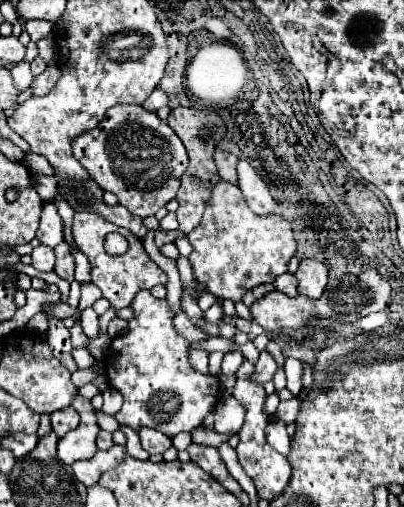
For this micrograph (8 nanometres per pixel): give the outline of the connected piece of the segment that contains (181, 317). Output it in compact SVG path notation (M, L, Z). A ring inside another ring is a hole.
M180 312L180 314L174 316L174 328L176 328L178 336L182 336L186 342L196 342L196 340L204 340L204 338L208 338L202 330L198 330L196 326L190 324L190 320L186 318L184 312Z

